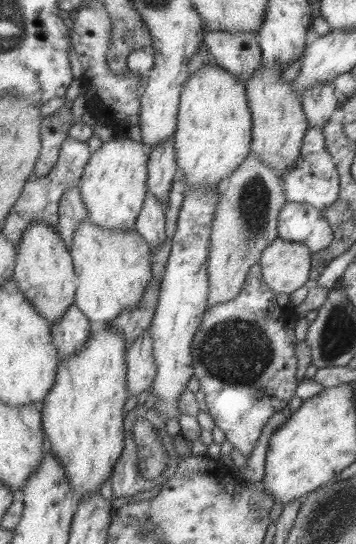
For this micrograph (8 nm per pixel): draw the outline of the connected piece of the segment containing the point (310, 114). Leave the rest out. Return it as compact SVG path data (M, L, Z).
M318 83L304 91L304 95L301 95L301 104L310 128L322 129L325 126L334 110L339 107L339 97L335 93L333 83Z

